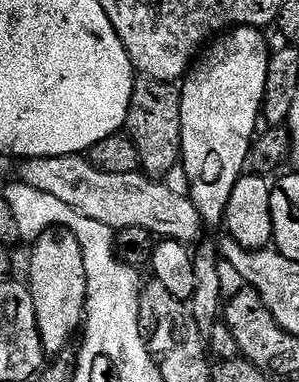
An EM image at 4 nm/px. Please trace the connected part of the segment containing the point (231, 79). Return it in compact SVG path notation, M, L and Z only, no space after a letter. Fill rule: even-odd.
M256 27L226 30L208 48L209 56L205 60L202 58L186 74L179 87L180 166L183 171L185 167L185 179L189 182L189 200L195 209L199 209L201 222L205 225L220 224L224 220L225 210L231 201L231 189L235 189L242 175L246 174L249 150L259 131L258 122L263 115L267 65L271 54L271 46L261 35L264 34Z

